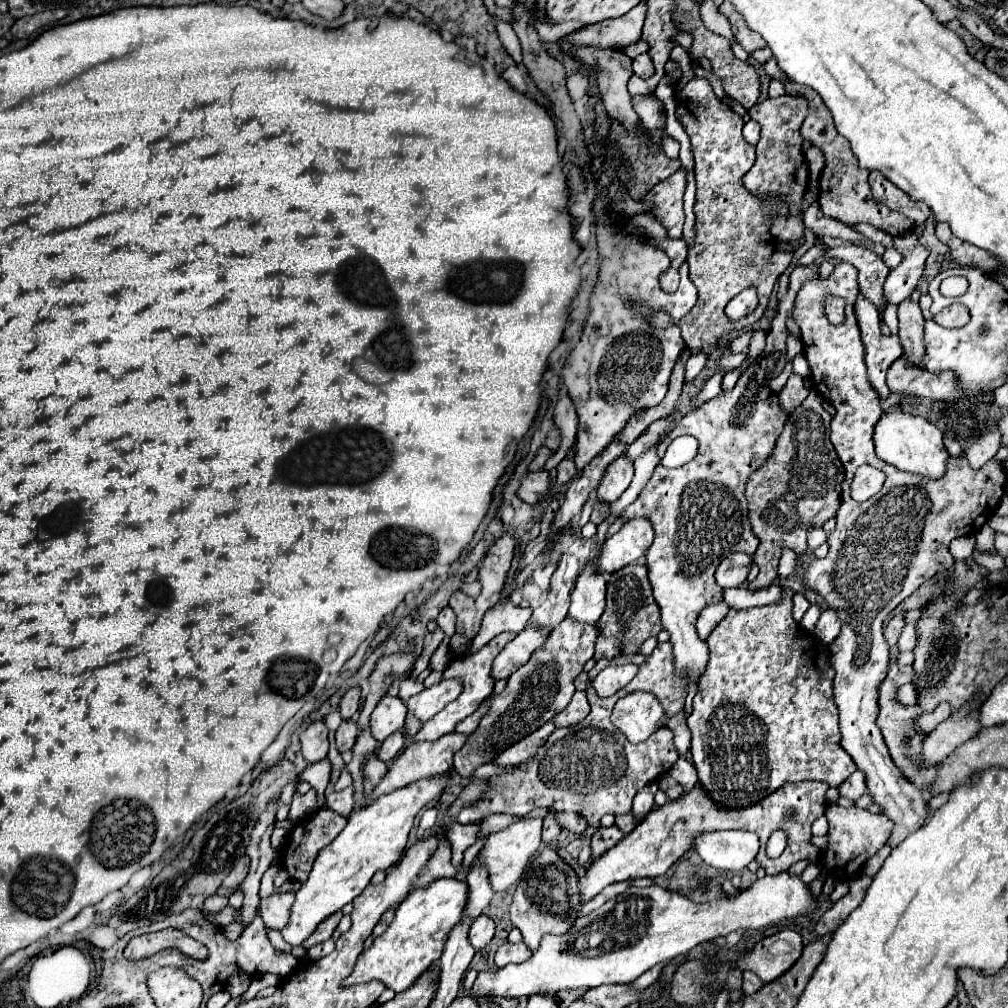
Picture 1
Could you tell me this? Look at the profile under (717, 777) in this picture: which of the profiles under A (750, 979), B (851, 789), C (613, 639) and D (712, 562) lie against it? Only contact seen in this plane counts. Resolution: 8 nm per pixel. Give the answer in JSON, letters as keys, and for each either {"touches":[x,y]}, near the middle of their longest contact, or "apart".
{"A":"apart","B":{"touches":[847,777]},"C":"apart","D":{"touches":[707,661]}}

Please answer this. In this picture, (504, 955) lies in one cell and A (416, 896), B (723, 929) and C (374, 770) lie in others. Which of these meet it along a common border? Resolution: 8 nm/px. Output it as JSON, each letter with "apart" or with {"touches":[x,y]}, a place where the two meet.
{"A":"apart","B":{"touches":[515,963]},"C":"apart"}

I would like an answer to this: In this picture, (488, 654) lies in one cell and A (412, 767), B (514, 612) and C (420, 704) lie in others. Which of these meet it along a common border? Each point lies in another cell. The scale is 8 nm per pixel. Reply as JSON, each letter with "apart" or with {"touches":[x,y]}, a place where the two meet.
{"A":{"touches":[435,739]},"B":{"touches":[491,639]},"C":{"touches":[449,701]}}

